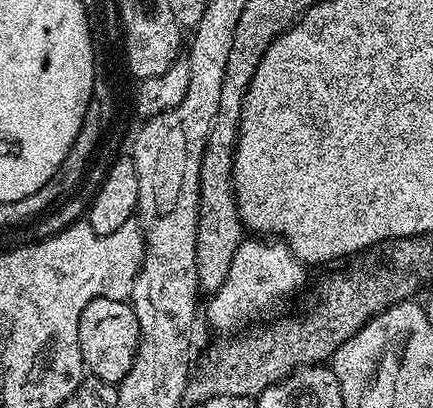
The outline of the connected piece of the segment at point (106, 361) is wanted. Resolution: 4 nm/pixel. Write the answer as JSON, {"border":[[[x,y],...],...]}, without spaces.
{"border":[[[91,299],[89,305],[85,305],[79,322],[79,352],[83,358],[84,368],[90,374],[96,375],[101,381],[110,385],[119,384],[125,373],[129,373],[137,348],[139,348],[139,326],[130,302],[122,299]]]}

